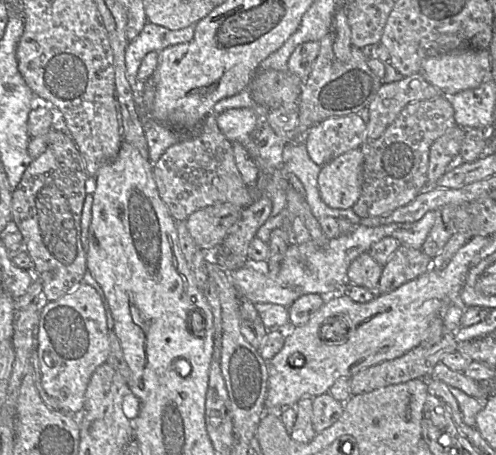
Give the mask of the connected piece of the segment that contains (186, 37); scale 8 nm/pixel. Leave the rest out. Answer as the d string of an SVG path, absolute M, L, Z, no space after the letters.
M147 21L142 31L129 41L125 51L126 77L137 105L139 105L139 95L142 94L143 83L138 81L137 73L145 55L149 52L159 52L168 46L189 42L192 40L194 32L195 25L170 30Z

